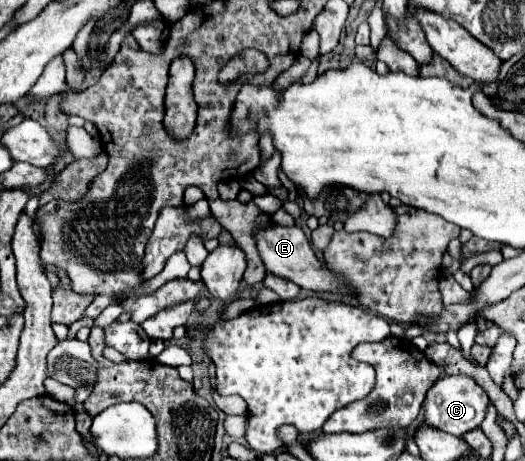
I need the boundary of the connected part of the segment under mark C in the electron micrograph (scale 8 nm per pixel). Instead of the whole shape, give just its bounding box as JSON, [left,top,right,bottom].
[423,376,489,436]

